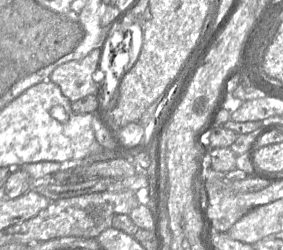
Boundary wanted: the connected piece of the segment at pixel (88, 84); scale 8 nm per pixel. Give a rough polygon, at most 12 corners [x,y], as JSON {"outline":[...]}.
{"outline":[[101,48],[63,63],[49,80],[71,102],[97,95]]}

